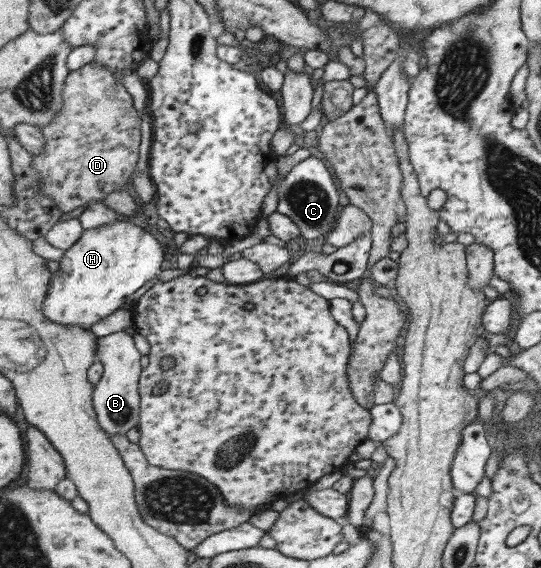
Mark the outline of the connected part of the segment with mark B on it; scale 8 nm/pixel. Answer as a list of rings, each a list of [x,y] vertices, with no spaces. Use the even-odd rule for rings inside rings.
[[[118,331],[96,338],[96,360],[102,363],[102,374],[93,385],[92,408],[100,428],[109,436],[126,434],[130,428],[136,428],[140,412],[137,380],[142,368],[139,359],[141,354],[136,350],[132,336]]]

